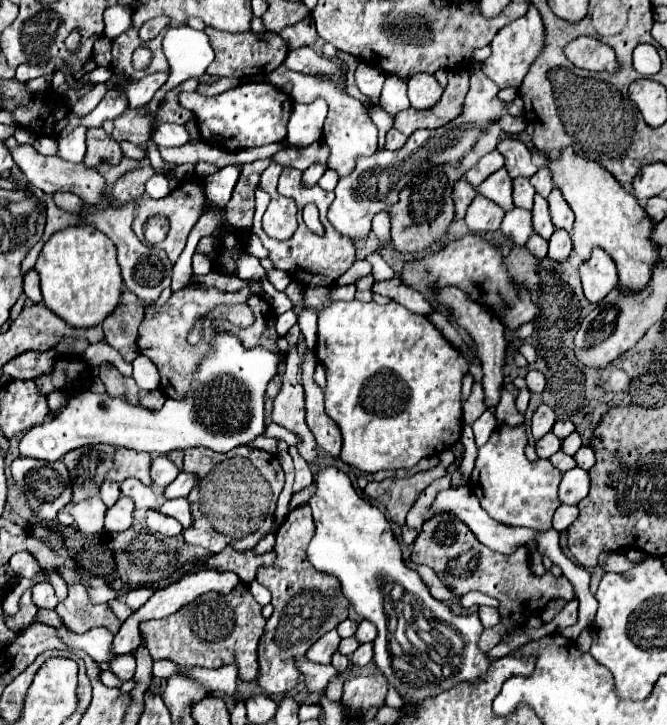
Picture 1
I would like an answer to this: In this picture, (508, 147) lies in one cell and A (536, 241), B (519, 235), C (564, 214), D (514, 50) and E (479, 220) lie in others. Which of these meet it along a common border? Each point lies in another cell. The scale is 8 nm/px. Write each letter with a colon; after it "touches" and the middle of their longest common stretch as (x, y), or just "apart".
A: apart
B: apart
C: apart
D: apart
E: apart

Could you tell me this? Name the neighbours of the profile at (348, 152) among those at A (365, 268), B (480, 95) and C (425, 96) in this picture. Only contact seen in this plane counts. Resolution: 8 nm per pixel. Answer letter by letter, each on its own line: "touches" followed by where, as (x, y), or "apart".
A: apart
B: touches (355, 162)
C: apart

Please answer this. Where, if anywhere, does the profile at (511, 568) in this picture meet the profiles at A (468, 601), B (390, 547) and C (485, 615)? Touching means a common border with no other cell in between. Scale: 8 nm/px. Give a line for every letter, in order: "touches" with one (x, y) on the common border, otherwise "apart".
A: touches (483, 593)
B: touches (478, 642)
C: touches (498, 623)

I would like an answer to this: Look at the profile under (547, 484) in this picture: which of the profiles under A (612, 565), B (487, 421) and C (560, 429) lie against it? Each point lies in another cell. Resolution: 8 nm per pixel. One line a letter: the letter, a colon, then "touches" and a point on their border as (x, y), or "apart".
A: apart
B: touches (489, 436)
C: apart

